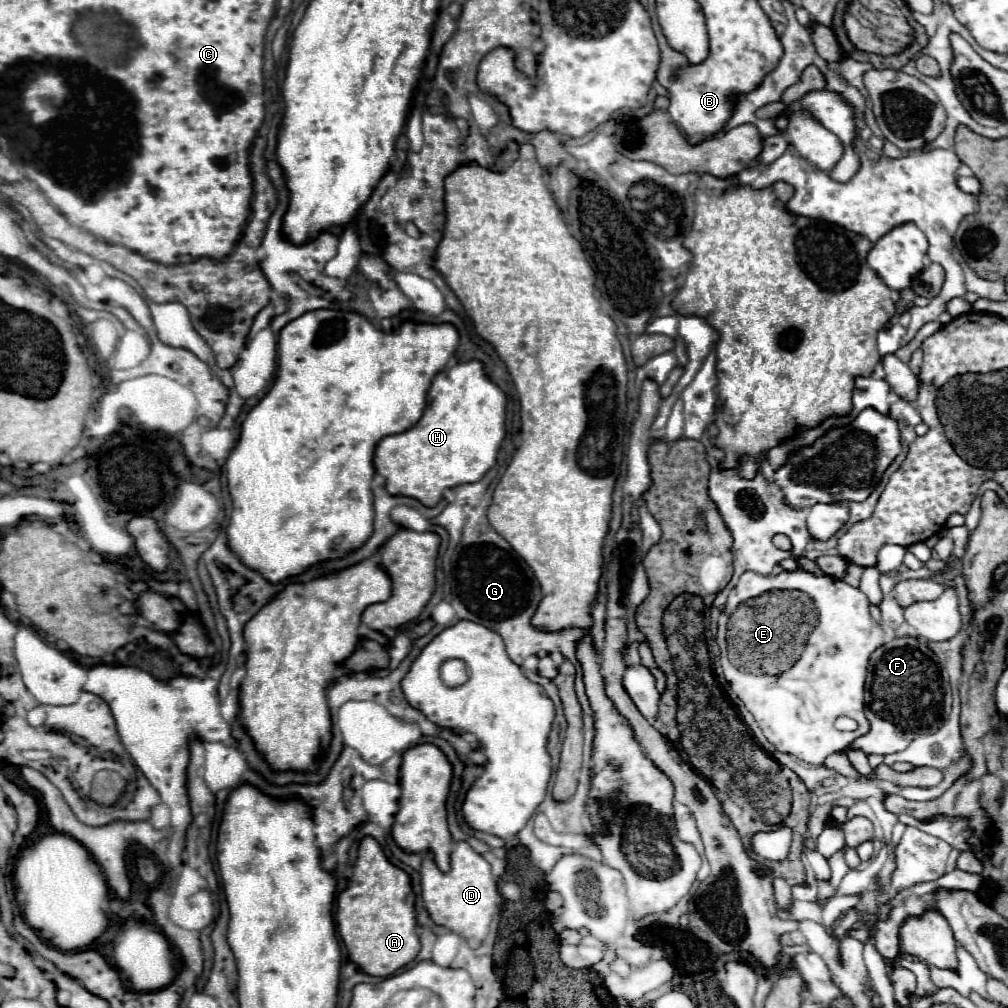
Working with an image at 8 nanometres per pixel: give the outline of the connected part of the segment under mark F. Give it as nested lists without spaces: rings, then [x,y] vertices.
[[[894,637],[872,653],[866,677],[866,717],[872,727],[868,735],[858,737],[850,745],[850,751],[846,751],[850,763],[860,775],[872,775],[866,755],[890,755],[902,751],[912,743],[912,739],[916,739],[916,735],[930,733],[938,727],[944,711],[940,669],[942,665],[928,643],[916,637]]]

